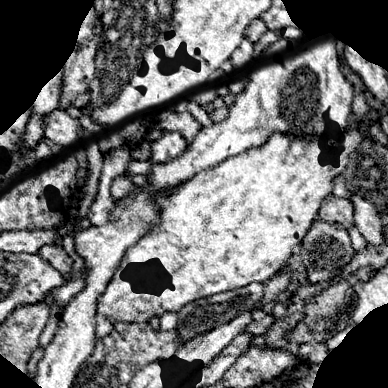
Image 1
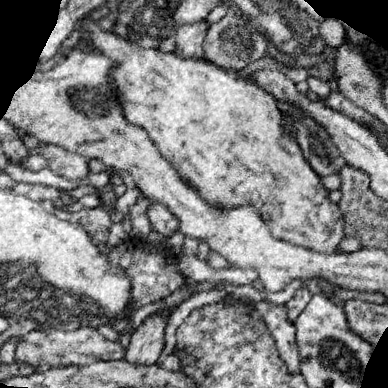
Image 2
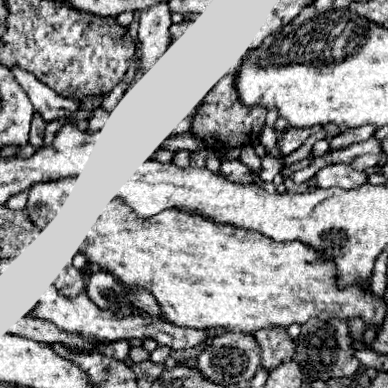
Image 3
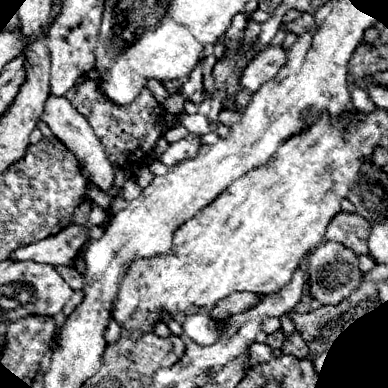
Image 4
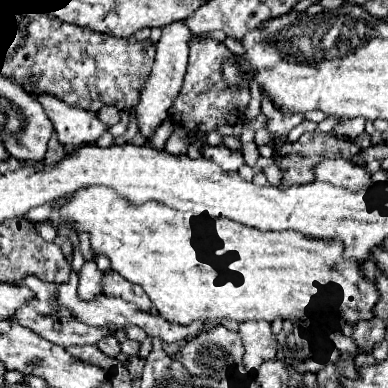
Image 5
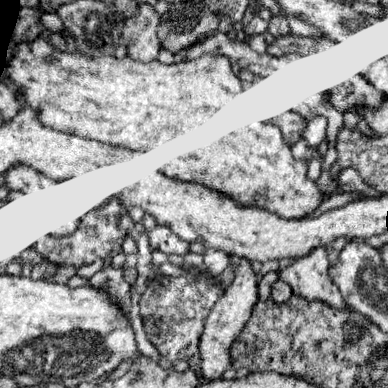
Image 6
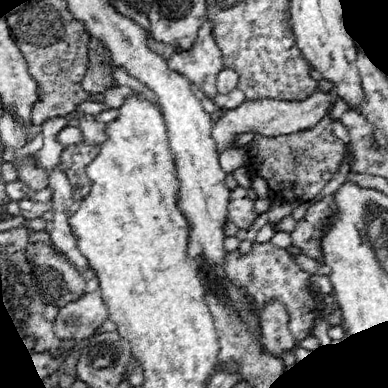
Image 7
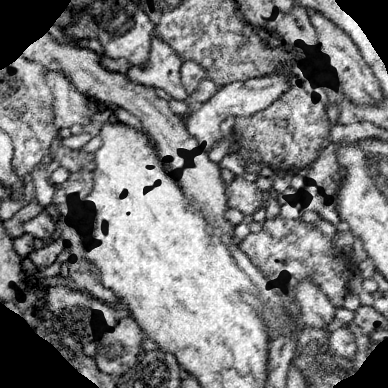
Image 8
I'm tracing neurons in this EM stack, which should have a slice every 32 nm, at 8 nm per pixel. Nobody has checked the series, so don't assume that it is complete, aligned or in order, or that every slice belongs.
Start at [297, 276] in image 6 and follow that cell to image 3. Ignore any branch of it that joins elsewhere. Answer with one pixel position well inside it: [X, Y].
[45, 100]

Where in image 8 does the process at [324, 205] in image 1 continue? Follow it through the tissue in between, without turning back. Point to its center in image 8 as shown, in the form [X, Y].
[117, 352]

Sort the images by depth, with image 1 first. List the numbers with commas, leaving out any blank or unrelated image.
1, 2, 3, 4, 5, 6, 7, 8

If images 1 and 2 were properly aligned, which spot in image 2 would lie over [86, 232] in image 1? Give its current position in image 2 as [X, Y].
[266, 282]

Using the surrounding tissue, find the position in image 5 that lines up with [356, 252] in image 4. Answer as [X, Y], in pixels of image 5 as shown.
[247, 358]

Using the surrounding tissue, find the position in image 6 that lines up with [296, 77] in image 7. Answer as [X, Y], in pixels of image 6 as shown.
[251, 356]

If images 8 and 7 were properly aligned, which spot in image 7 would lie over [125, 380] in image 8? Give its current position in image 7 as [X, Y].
[73, 351]

